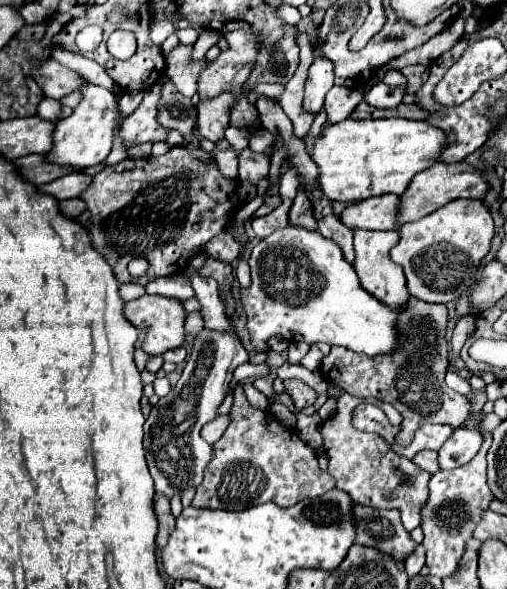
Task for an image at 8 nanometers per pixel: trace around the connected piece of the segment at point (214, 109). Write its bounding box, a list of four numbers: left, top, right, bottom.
[191,93,236,141]

